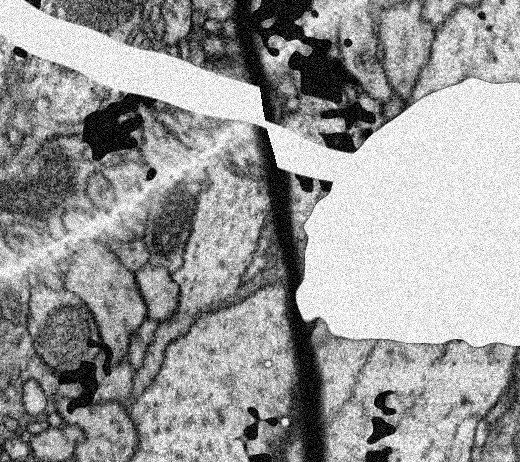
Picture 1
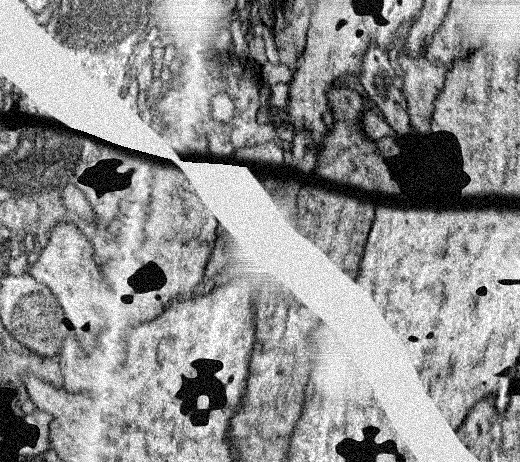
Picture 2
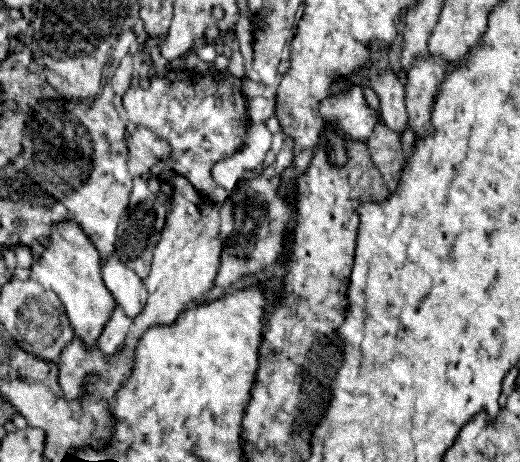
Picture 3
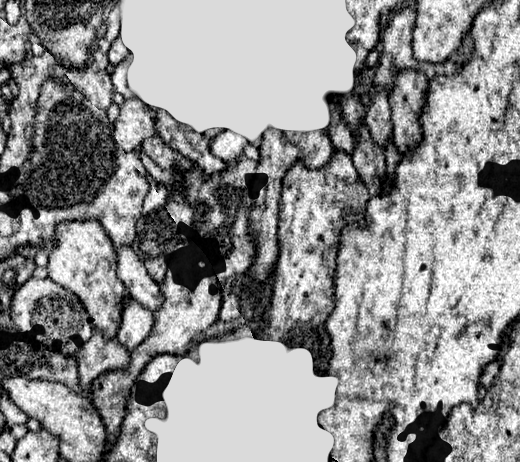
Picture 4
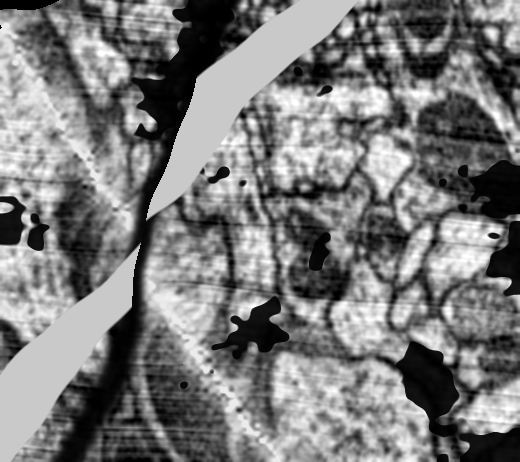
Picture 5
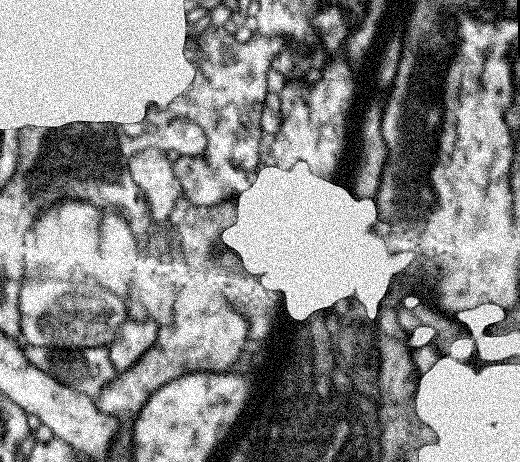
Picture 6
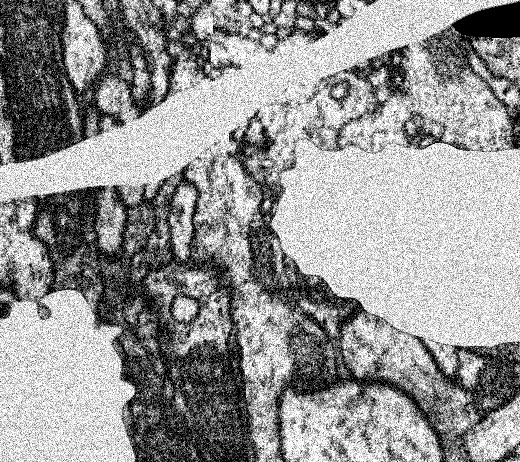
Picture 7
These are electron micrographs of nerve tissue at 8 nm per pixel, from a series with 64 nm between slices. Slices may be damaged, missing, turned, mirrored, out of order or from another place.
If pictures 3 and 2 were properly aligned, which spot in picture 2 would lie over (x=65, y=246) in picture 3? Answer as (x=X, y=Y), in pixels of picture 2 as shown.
(x=58, y=236)

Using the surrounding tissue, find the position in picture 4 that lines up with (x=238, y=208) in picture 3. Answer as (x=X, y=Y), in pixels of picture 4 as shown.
(x=219, y=205)

